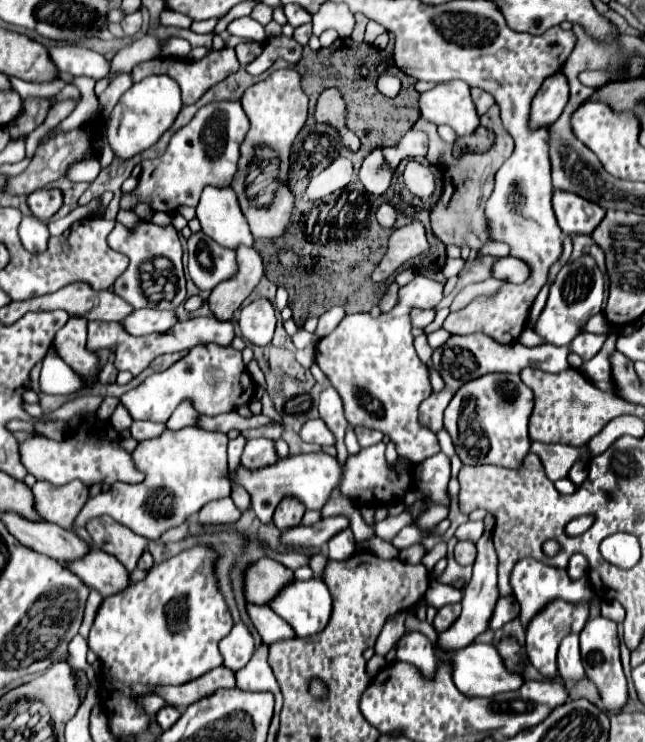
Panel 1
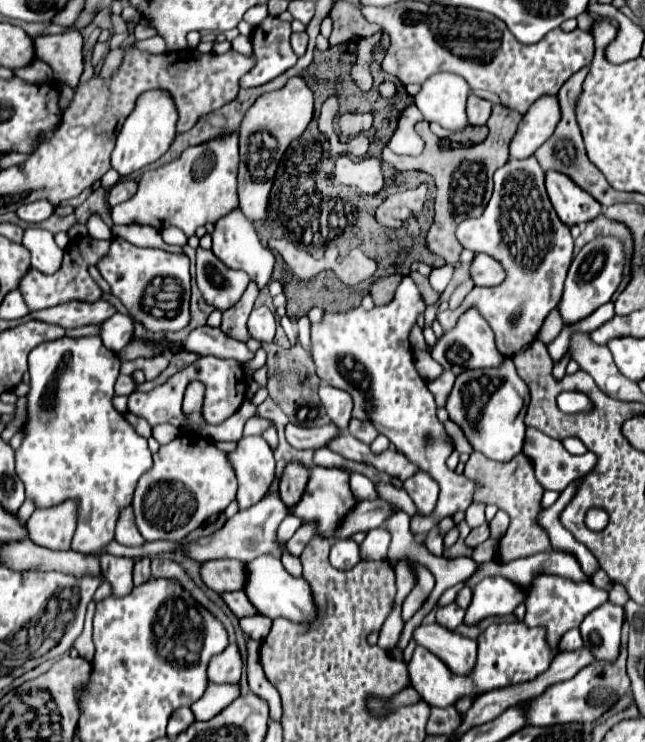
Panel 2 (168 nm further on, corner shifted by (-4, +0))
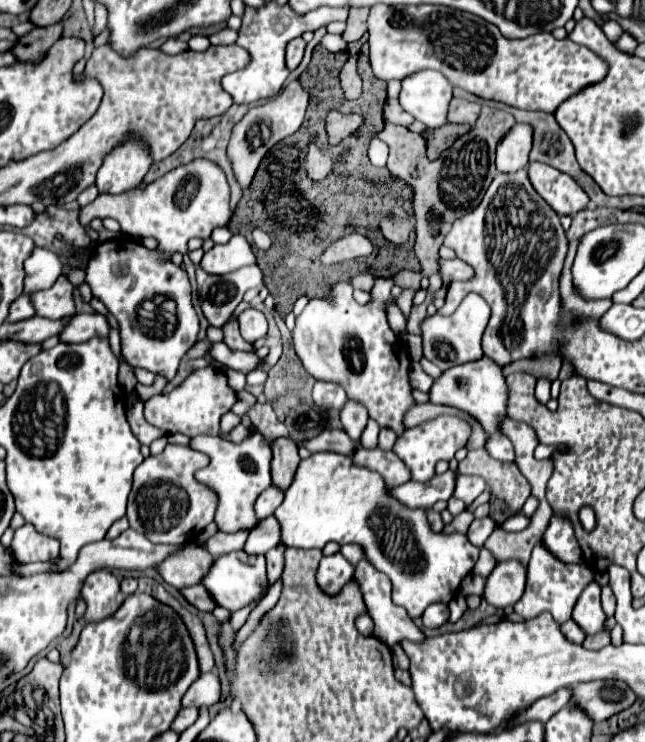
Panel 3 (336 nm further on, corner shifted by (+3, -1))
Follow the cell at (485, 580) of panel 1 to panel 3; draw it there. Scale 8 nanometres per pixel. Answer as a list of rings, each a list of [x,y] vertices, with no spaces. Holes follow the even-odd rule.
[[[518,560],[500,562],[486,578],[484,598],[496,608],[514,606],[526,588],[526,566]]]

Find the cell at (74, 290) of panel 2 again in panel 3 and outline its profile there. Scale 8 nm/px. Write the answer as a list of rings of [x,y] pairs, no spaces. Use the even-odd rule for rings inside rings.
[[[60,276],[56,284],[48,290],[34,292],[30,296],[36,314],[50,320],[62,320],[64,316],[72,316],[74,310],[74,286],[66,276]]]

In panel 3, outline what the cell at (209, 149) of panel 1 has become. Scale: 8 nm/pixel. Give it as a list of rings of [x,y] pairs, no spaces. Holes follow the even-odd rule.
[[[194,160],[192,164],[180,166],[160,180],[154,180],[146,190],[138,188],[132,196],[104,196],[100,194],[92,204],[80,208],[78,222],[90,226],[94,218],[114,218],[120,222],[122,232],[132,238],[150,236],[158,240],[156,250],[162,252],[162,260],[170,260],[176,252],[188,252],[190,238],[210,238],[212,230],[230,222],[230,188],[224,172],[208,160]]]

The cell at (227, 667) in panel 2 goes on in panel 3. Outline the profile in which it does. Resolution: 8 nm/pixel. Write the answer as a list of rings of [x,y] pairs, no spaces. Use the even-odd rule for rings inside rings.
[[[214,672],[202,674],[192,688],[182,698],[182,708],[196,706],[196,708],[208,708],[220,700],[220,680]]]

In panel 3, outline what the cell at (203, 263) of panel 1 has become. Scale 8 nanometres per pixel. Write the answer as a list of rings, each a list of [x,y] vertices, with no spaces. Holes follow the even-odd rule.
[[[244,266],[238,272],[224,276],[208,276],[202,268],[196,268],[196,278],[202,312],[216,328],[226,324],[236,306],[242,302],[246,290],[262,286],[262,274],[258,266]]]

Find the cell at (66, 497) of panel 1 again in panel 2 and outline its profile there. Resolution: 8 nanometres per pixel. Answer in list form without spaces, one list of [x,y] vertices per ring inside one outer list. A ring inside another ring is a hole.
[[[67,499],[53,507],[39,507],[27,521],[31,541],[49,549],[67,549],[77,527],[79,501]]]

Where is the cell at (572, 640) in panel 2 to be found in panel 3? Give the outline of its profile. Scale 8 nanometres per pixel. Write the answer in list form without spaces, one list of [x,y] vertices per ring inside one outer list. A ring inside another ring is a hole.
[[[568,620],[568,622],[564,622],[564,624],[562,624],[562,634],[564,634],[568,640],[576,642],[576,644],[582,644],[582,642],[584,642],[584,638],[586,638],[584,630],[582,630],[574,620]]]

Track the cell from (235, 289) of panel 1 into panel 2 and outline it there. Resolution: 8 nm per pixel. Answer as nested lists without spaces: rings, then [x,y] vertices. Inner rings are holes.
[[[251,281],[249,287],[245,289],[245,293],[241,295],[241,299],[227,311],[223,311],[223,321],[221,321],[221,331],[235,337],[235,339],[241,339],[241,341],[247,341],[247,317],[253,309],[253,303],[259,295],[259,287]]]

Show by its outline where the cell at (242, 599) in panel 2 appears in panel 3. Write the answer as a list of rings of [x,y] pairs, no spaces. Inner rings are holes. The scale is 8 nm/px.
[[[196,584],[196,586],[188,586],[188,588],[180,588],[180,594],[198,610],[204,610],[204,612],[212,612],[216,608],[216,604],[212,604],[212,598],[208,596],[208,592],[204,590],[202,584]]]

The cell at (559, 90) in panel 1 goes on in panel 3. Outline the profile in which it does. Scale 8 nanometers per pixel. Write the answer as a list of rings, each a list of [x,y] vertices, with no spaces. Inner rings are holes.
[[[516,124],[504,140],[500,140],[496,150],[498,172],[512,174],[528,166],[528,154],[532,148],[532,128],[528,124]]]

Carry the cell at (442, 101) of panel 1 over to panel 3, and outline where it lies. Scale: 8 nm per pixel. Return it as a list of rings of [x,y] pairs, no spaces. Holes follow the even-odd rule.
[[[418,70],[402,82],[400,106],[428,128],[446,124],[450,100],[452,84],[436,70]]]

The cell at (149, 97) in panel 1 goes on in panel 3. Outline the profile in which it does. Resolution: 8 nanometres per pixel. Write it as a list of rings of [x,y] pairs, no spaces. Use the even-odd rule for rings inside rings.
[[[132,138],[106,156],[96,176],[96,188],[102,194],[124,194],[136,190],[150,166],[152,158],[148,156],[146,144]]]

